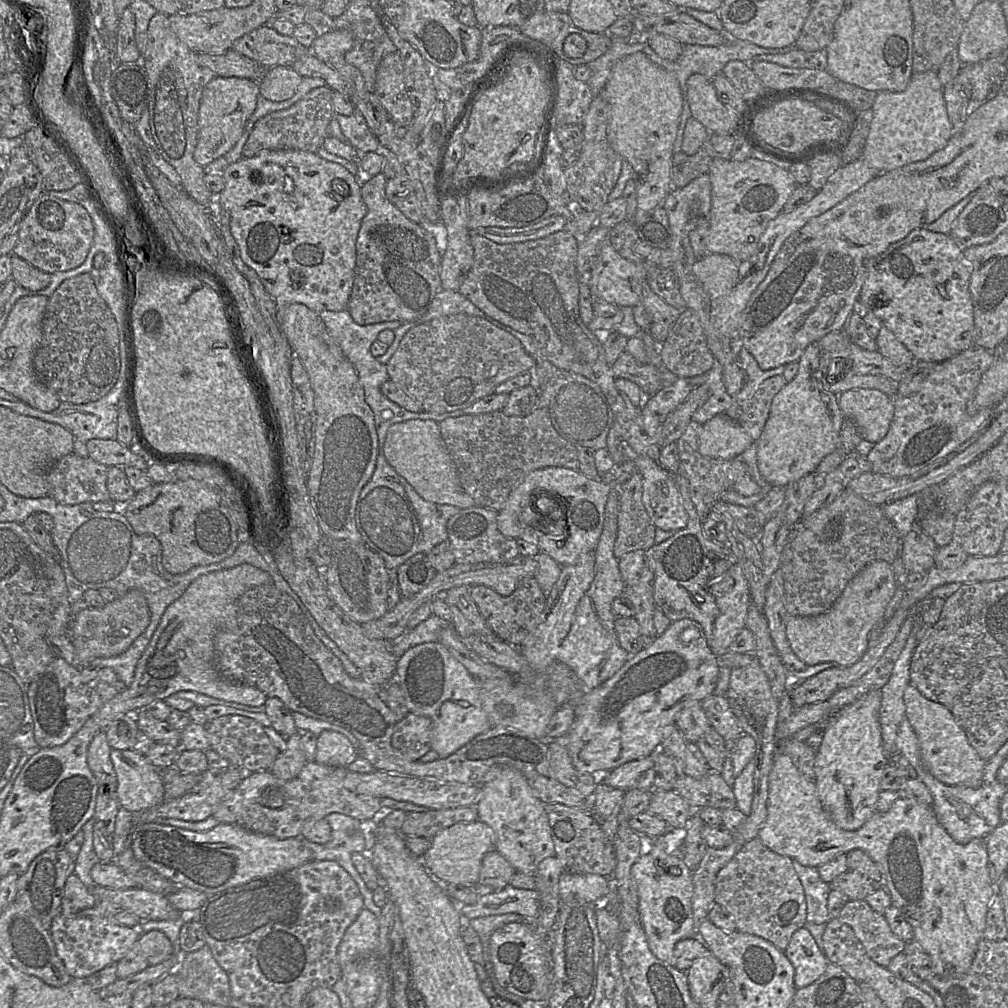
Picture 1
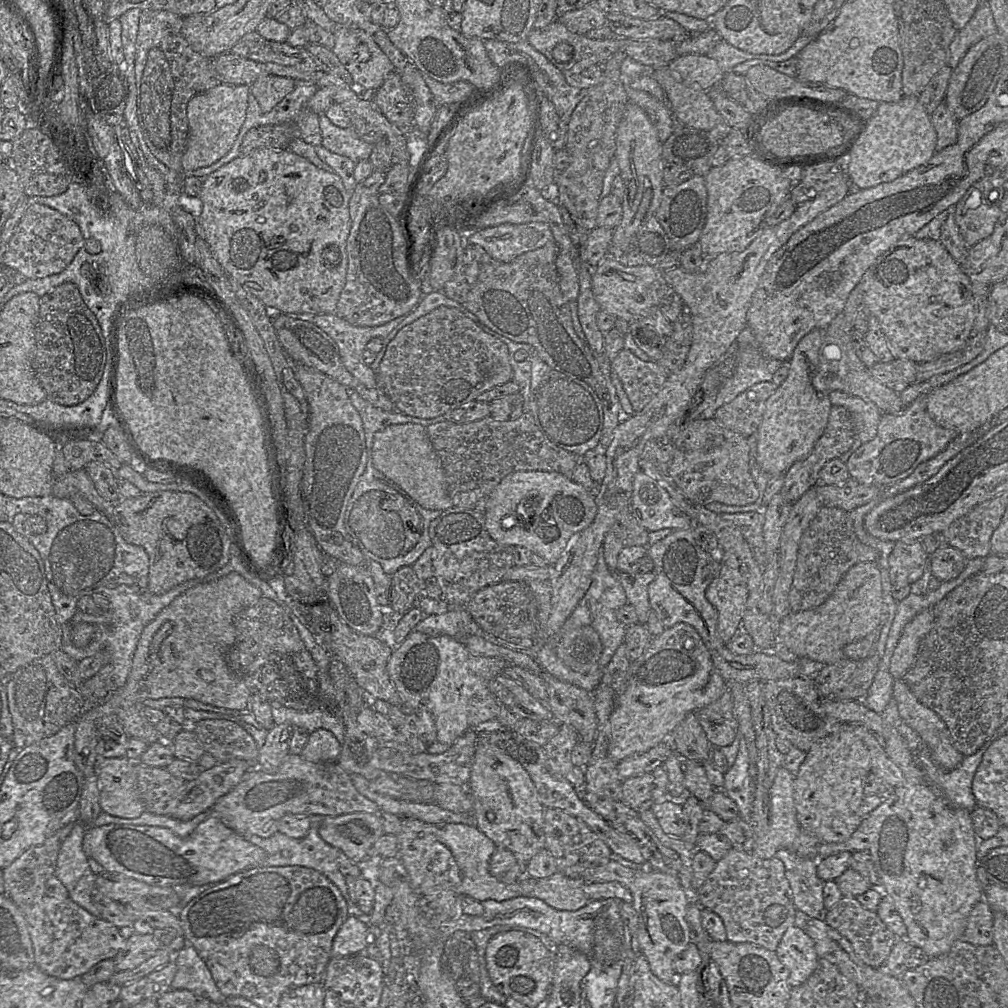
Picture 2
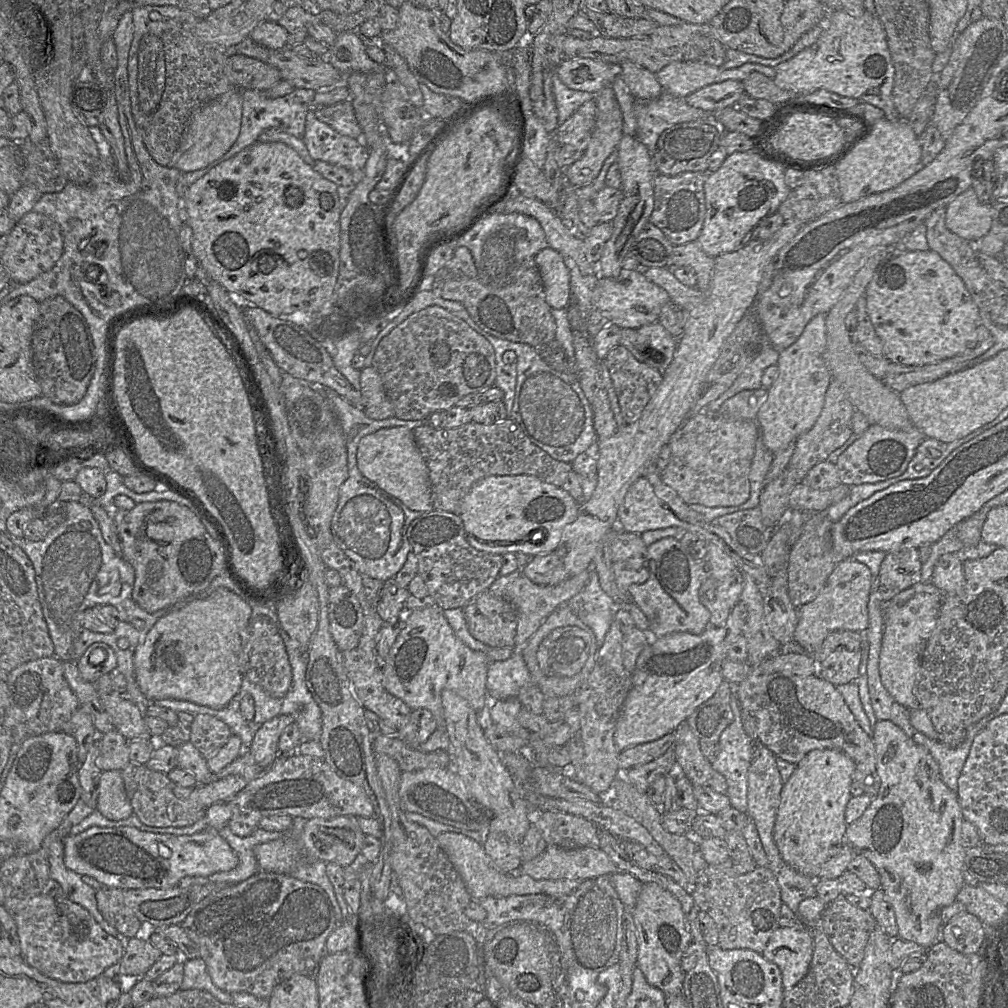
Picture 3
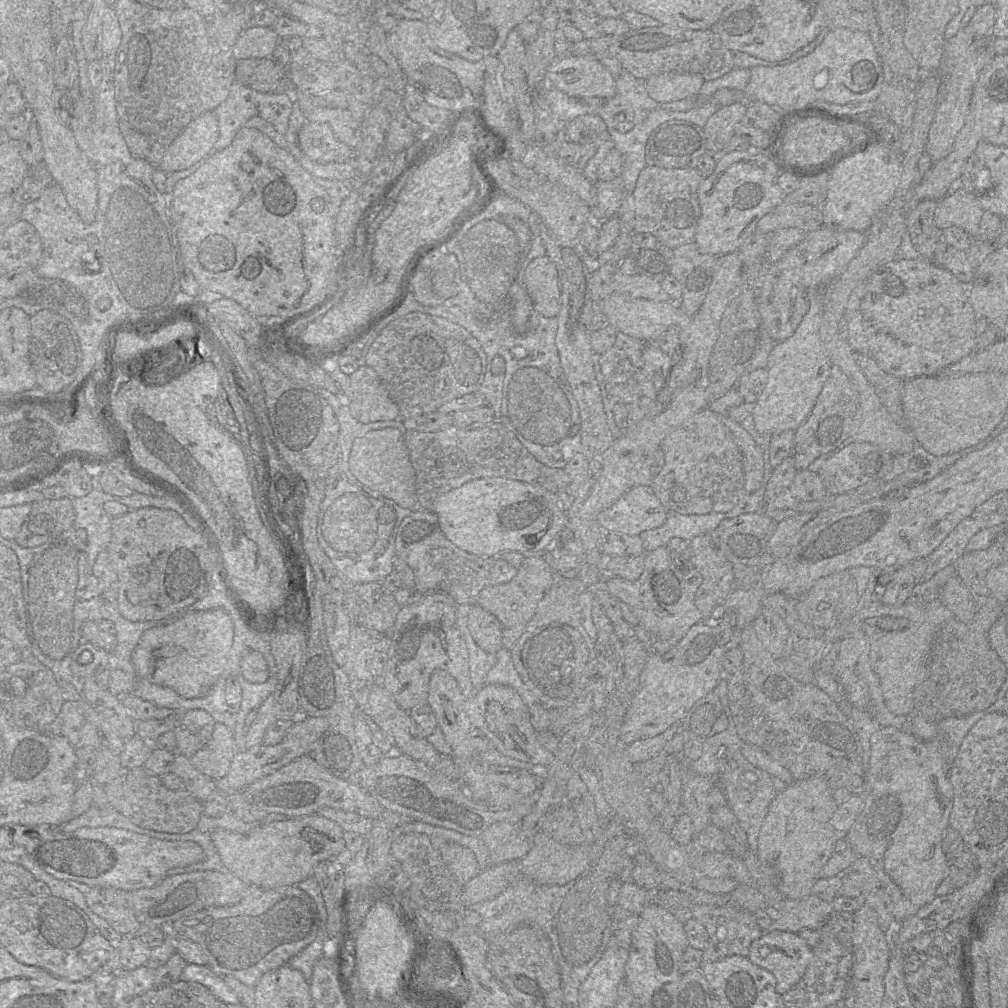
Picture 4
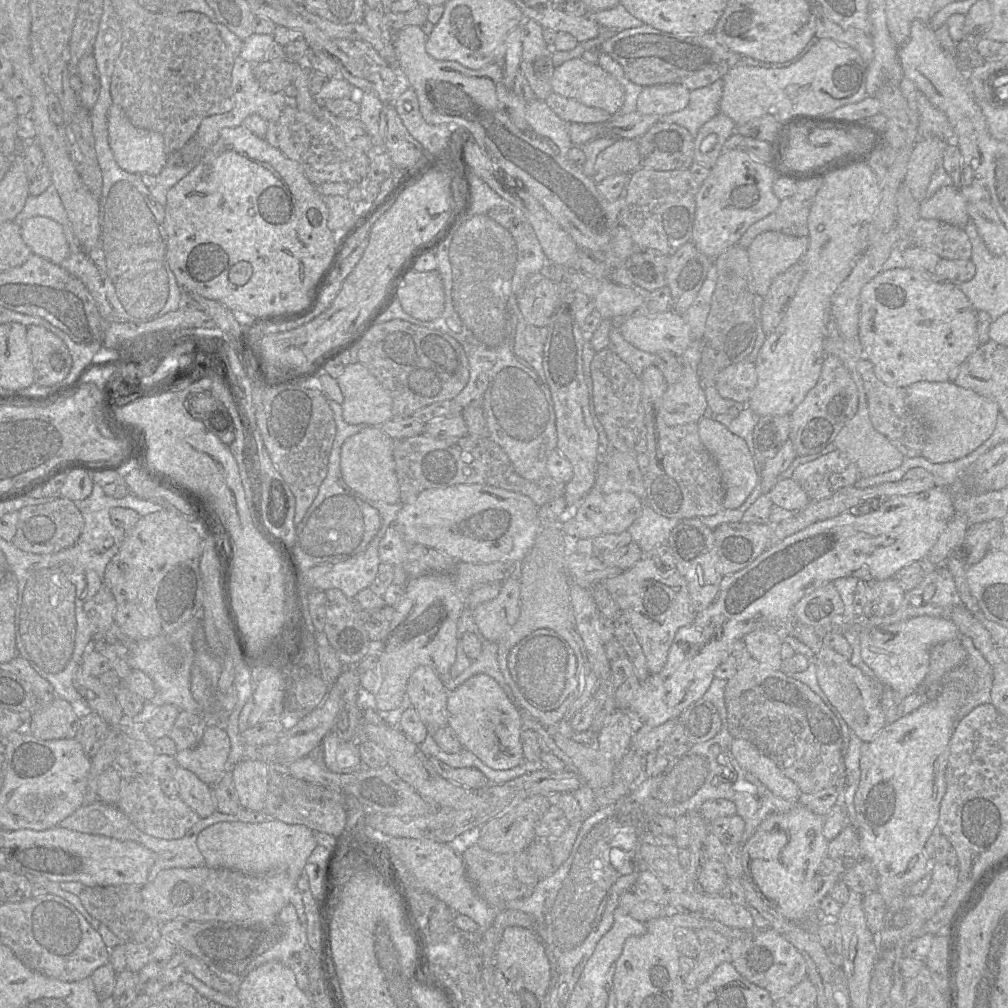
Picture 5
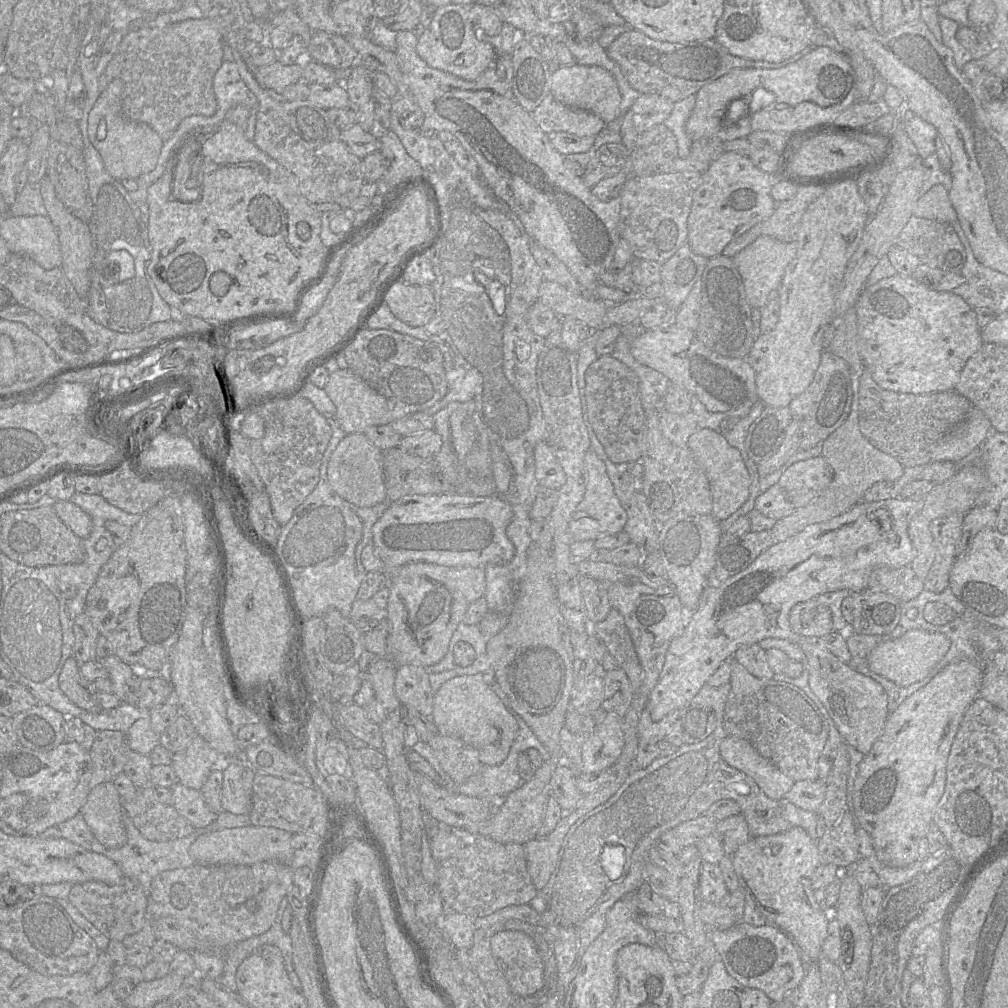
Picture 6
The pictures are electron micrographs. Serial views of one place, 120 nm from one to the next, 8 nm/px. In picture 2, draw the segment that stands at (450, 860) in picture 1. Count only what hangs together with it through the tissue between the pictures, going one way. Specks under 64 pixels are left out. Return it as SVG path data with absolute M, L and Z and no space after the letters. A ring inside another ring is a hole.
M464 823L446 824L446 825L443 825L442 827L439 827L439 829L436 832L436 836L438 840L451 851L457 863L457 866L460 870L460 874L462 876L460 892L463 895L470 896L479 902L483 902L484 900L487 900L487 899L504 901L504 900L521 896L521 893L523 890L523 880L527 878L531 880L535 880L531 877L524 876L523 878L519 879L514 883L506 884L506 883L500 882L493 875L491 875L491 873L489 872L489 860L492 853L495 850L496 845L482 831L480 831L480 829L476 825L468 825Z

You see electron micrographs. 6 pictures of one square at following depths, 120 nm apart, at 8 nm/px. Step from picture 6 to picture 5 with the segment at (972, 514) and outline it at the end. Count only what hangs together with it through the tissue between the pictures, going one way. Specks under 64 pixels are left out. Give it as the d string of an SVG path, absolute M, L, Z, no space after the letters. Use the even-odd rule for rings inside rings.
M993 519L969 525L961 545L946 560L962 605L972 614L983 613L972 595L966 579L968 567L980 562L991 542L1003 535L1001 520Z

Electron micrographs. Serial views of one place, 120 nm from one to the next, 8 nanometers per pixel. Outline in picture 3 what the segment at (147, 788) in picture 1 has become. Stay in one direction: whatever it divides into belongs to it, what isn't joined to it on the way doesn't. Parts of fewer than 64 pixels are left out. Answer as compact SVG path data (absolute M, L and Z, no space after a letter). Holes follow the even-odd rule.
M119 770L101 771L95 809L109 820L122 820L133 814Z

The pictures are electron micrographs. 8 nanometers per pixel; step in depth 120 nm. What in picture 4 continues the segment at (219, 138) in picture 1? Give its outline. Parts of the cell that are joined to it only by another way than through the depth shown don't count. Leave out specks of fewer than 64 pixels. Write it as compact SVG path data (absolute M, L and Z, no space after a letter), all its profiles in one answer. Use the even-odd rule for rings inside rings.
M206 111L176 137L157 168L165 173L188 169L210 152L218 137L218 120L213 111Z

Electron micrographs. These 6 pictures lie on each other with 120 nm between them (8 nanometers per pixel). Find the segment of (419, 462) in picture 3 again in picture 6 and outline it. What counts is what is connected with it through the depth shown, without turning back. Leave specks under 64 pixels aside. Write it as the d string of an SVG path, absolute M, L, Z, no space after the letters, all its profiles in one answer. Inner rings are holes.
M364 433L346 435L337 445L328 463L327 478L331 488L343 500L358 507L372 507L387 501L383 455Z

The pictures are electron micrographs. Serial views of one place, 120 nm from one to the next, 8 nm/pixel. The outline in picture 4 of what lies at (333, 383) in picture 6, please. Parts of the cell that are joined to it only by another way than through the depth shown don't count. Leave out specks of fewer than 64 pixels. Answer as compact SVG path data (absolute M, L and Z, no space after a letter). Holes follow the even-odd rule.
M359 366L349 378L352 399L348 407L353 418L361 423L398 420L397 405L371 367Z

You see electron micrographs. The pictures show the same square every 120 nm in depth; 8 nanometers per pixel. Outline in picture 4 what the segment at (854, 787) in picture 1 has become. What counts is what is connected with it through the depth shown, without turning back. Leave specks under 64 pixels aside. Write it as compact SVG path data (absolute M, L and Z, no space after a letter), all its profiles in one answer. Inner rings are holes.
M822 777L795 780L773 799L761 826L755 853L763 864L768 864L775 871L780 890L791 901L800 901L812 894L819 872L840 838L831 825L831 818L838 807L832 791Z

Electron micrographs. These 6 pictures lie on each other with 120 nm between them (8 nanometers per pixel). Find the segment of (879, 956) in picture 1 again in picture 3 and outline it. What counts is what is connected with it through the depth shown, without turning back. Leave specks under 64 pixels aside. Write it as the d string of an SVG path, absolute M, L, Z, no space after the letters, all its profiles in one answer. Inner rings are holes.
M840 895L826 907L819 927L835 950L856 969L863 960L869 936L877 922L868 910L853 906Z

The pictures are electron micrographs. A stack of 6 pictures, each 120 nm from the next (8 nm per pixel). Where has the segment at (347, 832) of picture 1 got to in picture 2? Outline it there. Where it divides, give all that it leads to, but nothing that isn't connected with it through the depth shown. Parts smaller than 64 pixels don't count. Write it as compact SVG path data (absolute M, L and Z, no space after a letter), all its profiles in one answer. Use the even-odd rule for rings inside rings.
M326 818L311 819L312 824L310 830L303 838L292 838L280 832L277 832L268 838L261 838L255 835L242 836L266 852L267 856L264 860L264 865L259 867L303 866L314 869L325 875L339 889L342 896L346 900L348 916L354 916L357 918L357 916L363 915L364 913L357 906L357 901L353 890L355 879L352 876L344 876L338 867L339 858L344 855L344 853L338 848L326 843L319 835L319 828ZM346 883L349 886L350 895L352 896L354 903L349 899Z

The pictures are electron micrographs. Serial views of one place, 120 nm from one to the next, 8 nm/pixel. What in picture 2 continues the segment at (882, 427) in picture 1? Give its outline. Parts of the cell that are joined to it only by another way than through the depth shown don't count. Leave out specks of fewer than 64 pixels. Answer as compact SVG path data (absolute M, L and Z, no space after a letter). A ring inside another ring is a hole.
M831 391L829 397L833 406L842 406L850 413L855 437L862 443L875 438L883 414L874 403L841 391Z

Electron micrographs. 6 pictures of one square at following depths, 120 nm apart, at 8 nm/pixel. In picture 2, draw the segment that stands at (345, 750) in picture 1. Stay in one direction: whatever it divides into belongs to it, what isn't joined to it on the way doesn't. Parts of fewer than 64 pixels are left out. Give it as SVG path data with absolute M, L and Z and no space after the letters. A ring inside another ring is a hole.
M318 729L309 735L309 739L300 756L313 763L336 763L341 744L336 736L326 729Z

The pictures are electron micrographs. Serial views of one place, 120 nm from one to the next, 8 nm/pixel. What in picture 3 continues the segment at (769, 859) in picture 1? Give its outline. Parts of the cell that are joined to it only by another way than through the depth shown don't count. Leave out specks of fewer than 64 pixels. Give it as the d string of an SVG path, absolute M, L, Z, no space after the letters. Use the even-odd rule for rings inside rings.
M731 859L719 865L708 865L699 873L696 884L691 888L692 897L698 909L715 921L718 930L718 947L723 950L749 949L762 954L772 933L779 928L780 909L783 904L780 889L769 867L756 866L753 871L738 876L732 870L733 865Z

